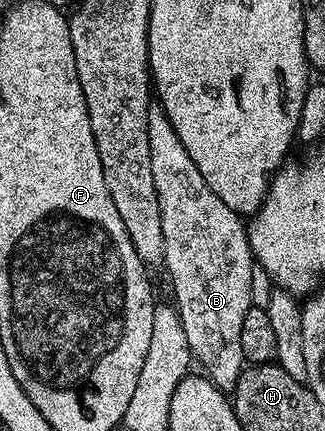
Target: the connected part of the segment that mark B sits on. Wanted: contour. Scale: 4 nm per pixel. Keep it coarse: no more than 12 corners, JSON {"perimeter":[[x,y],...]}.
{"perimeter":[[158,102],[162,266],[194,362],[225,393],[255,275],[244,220]]}

